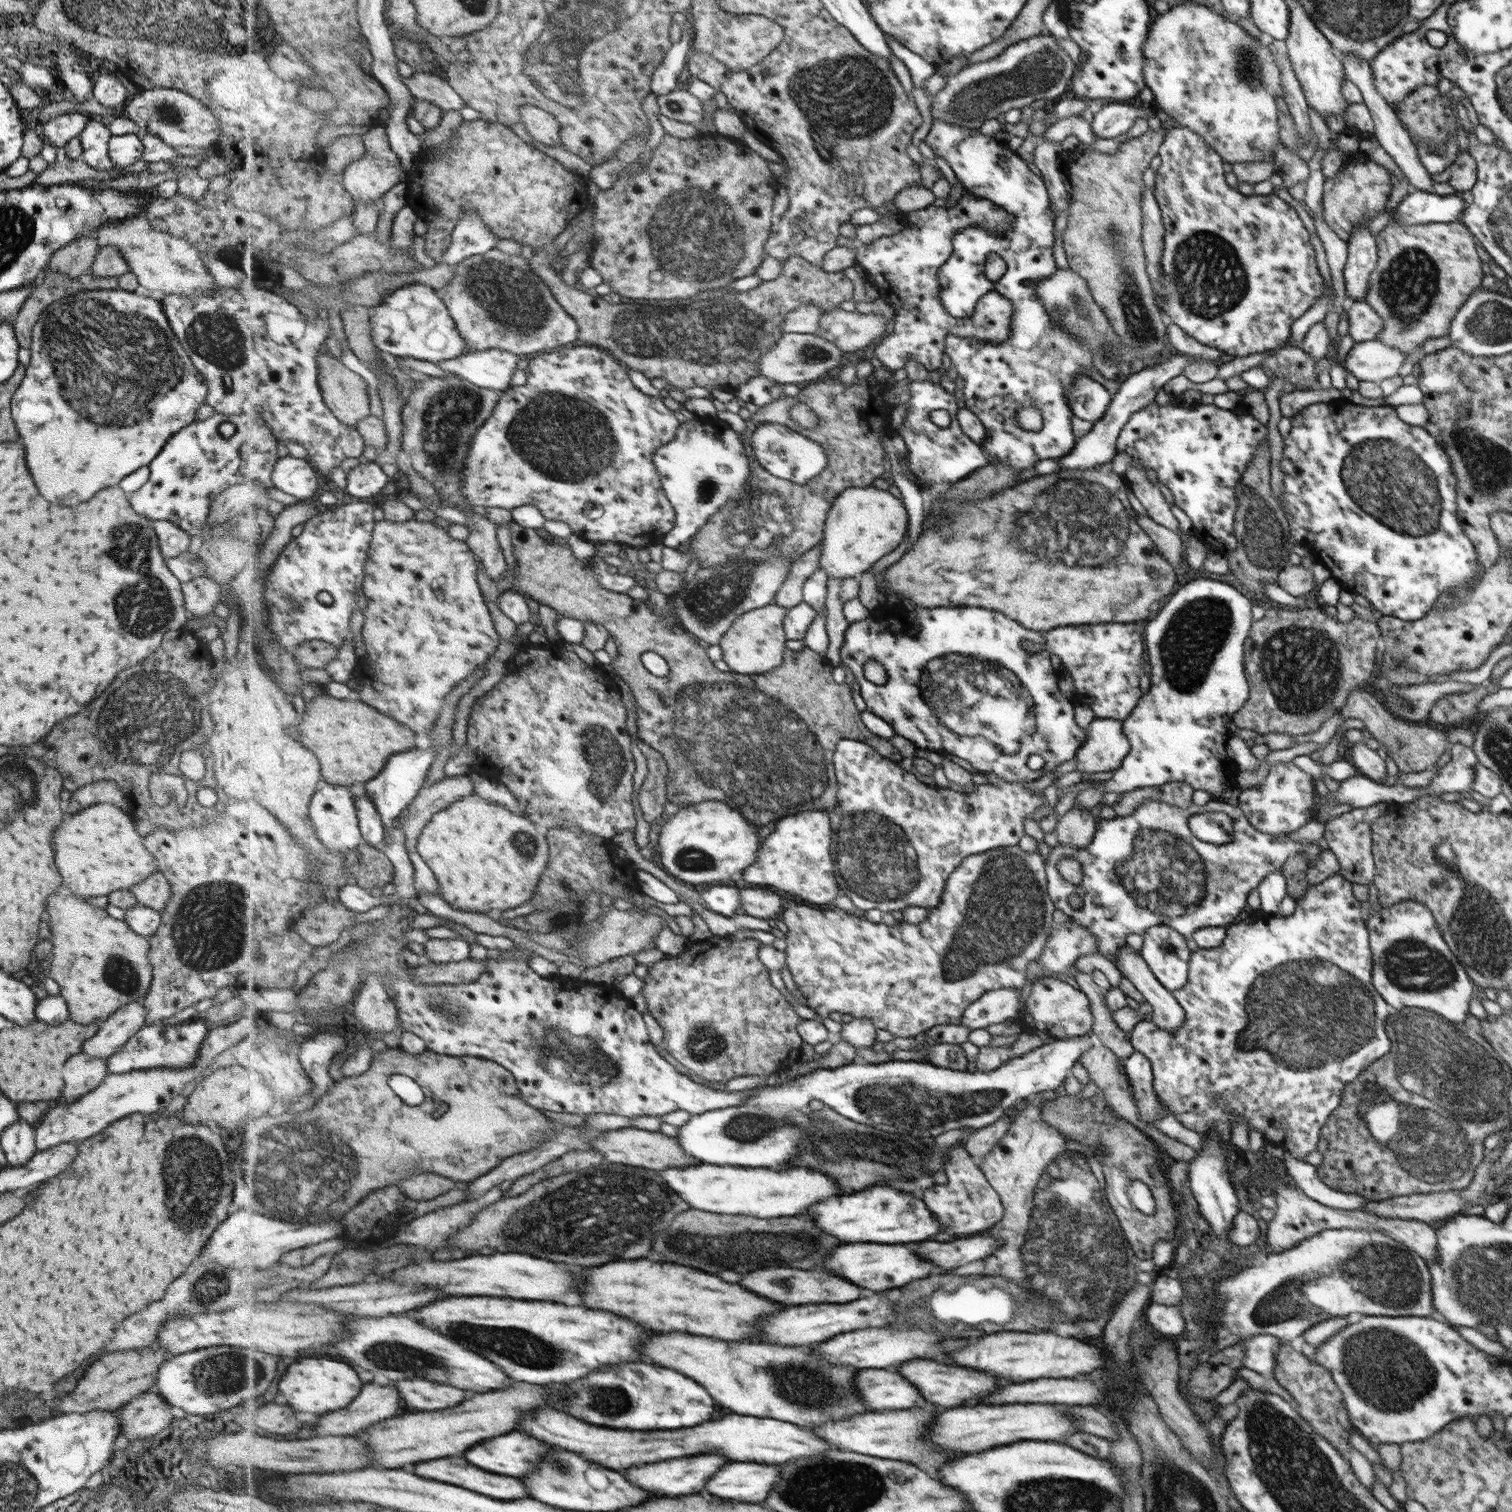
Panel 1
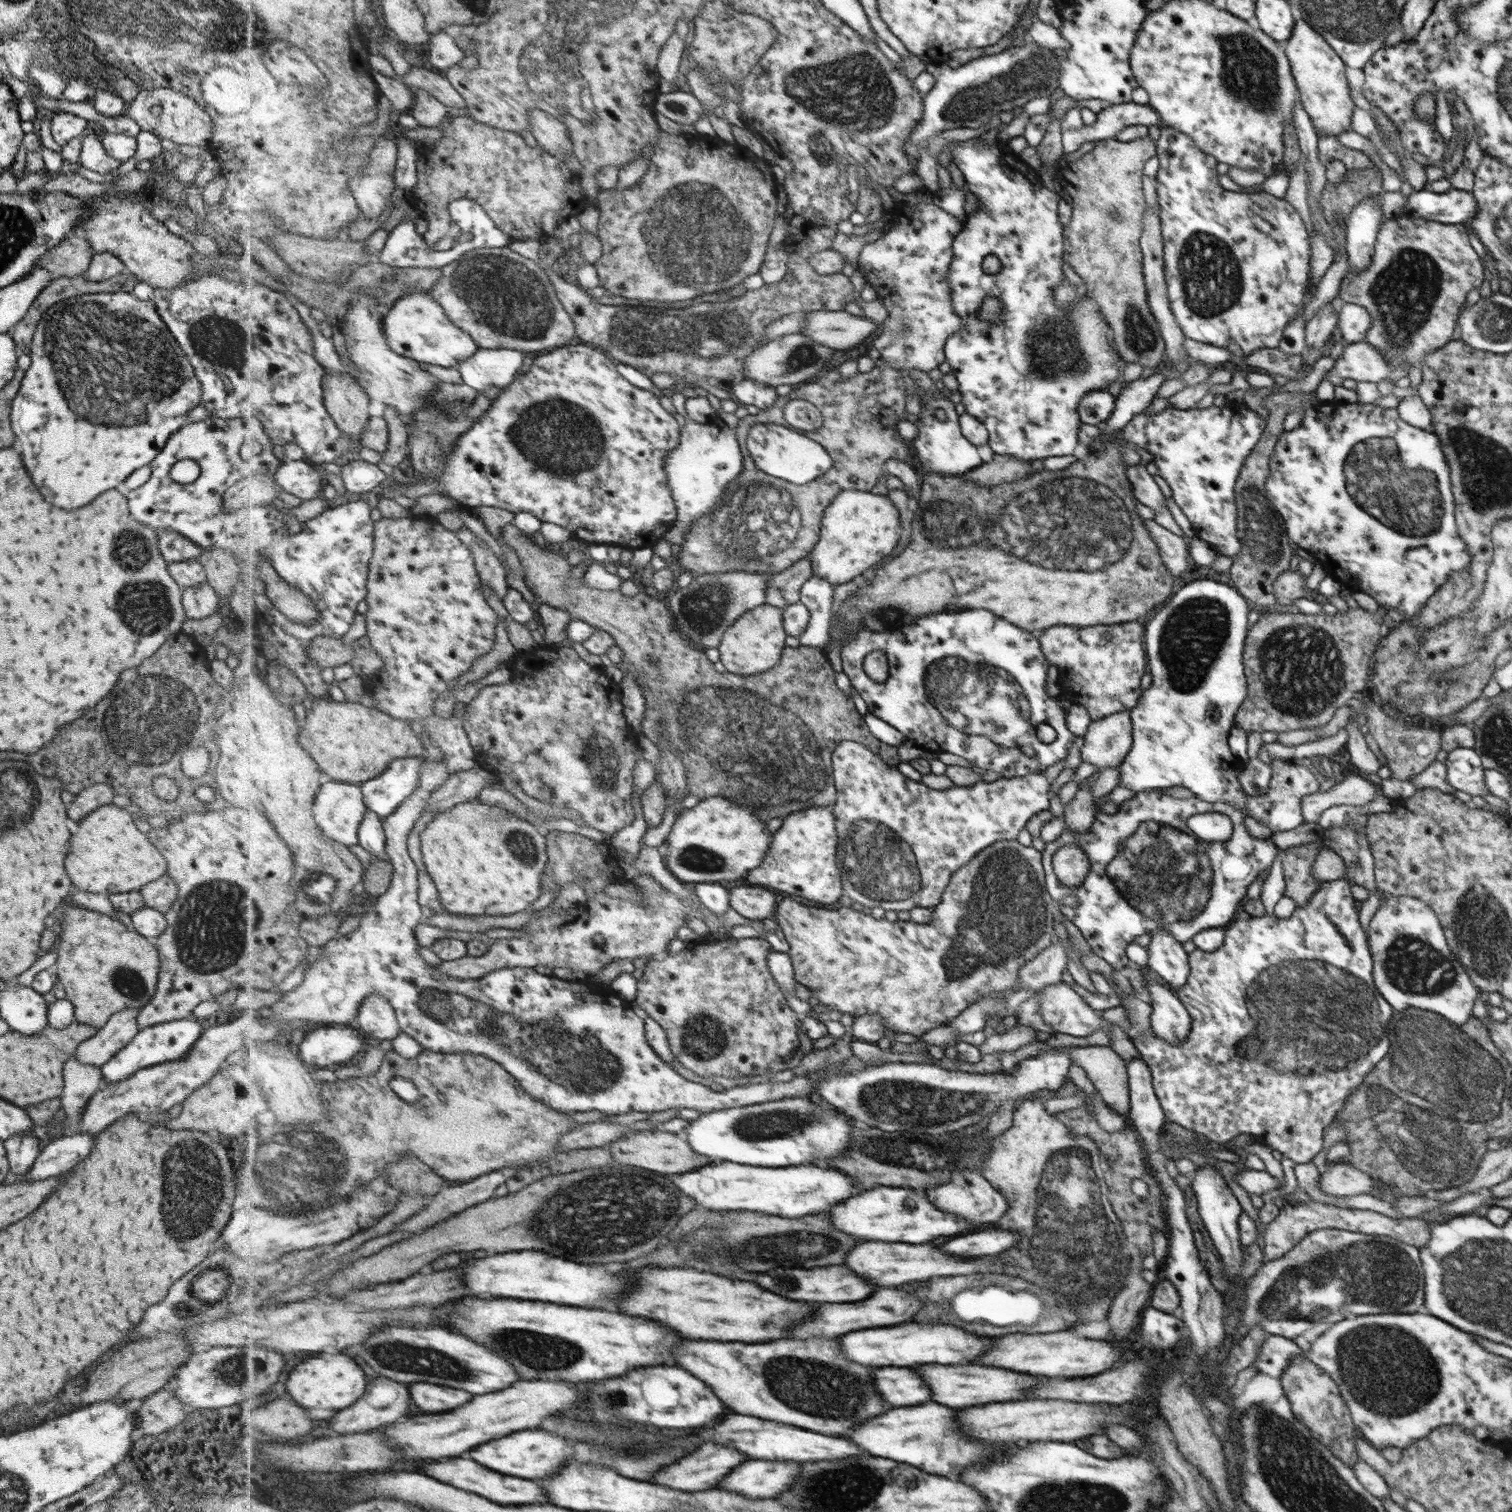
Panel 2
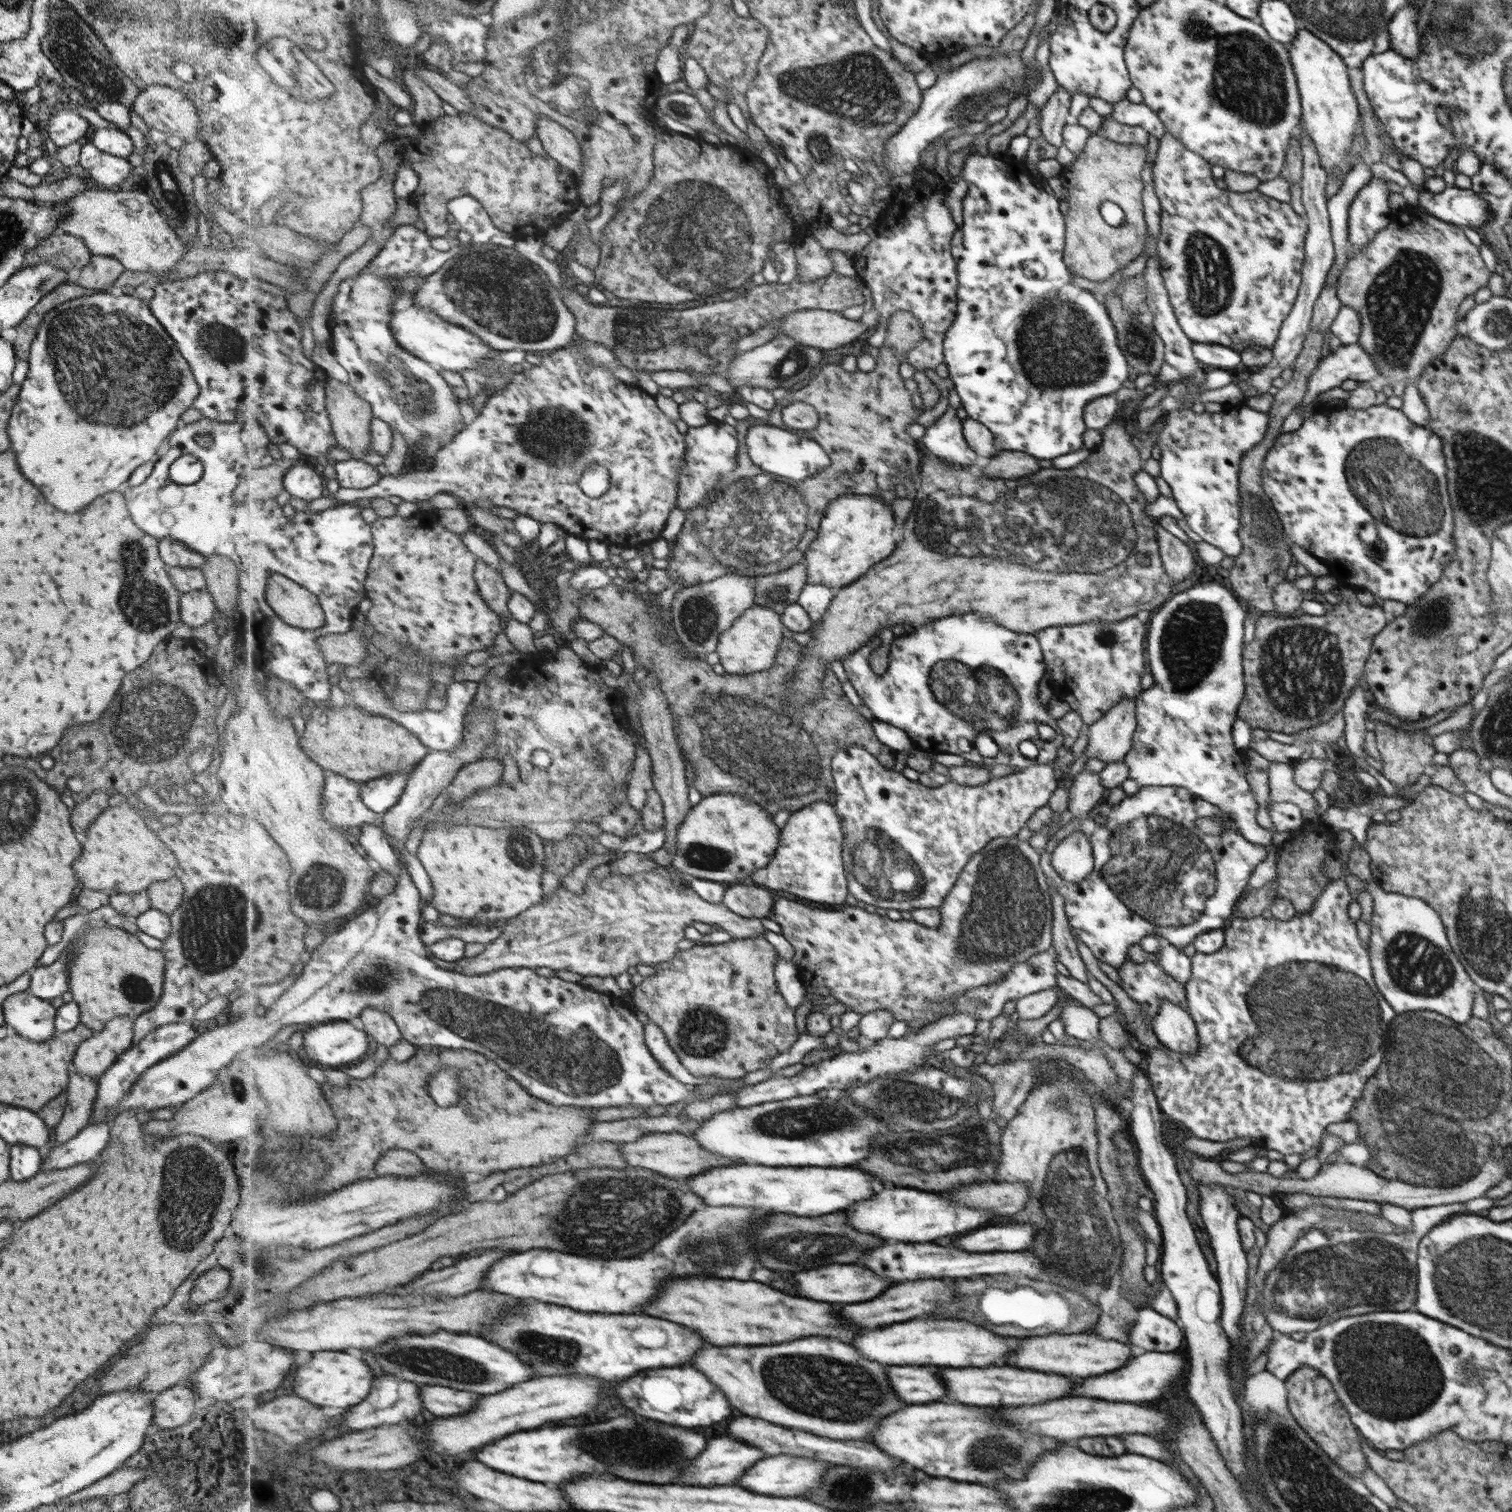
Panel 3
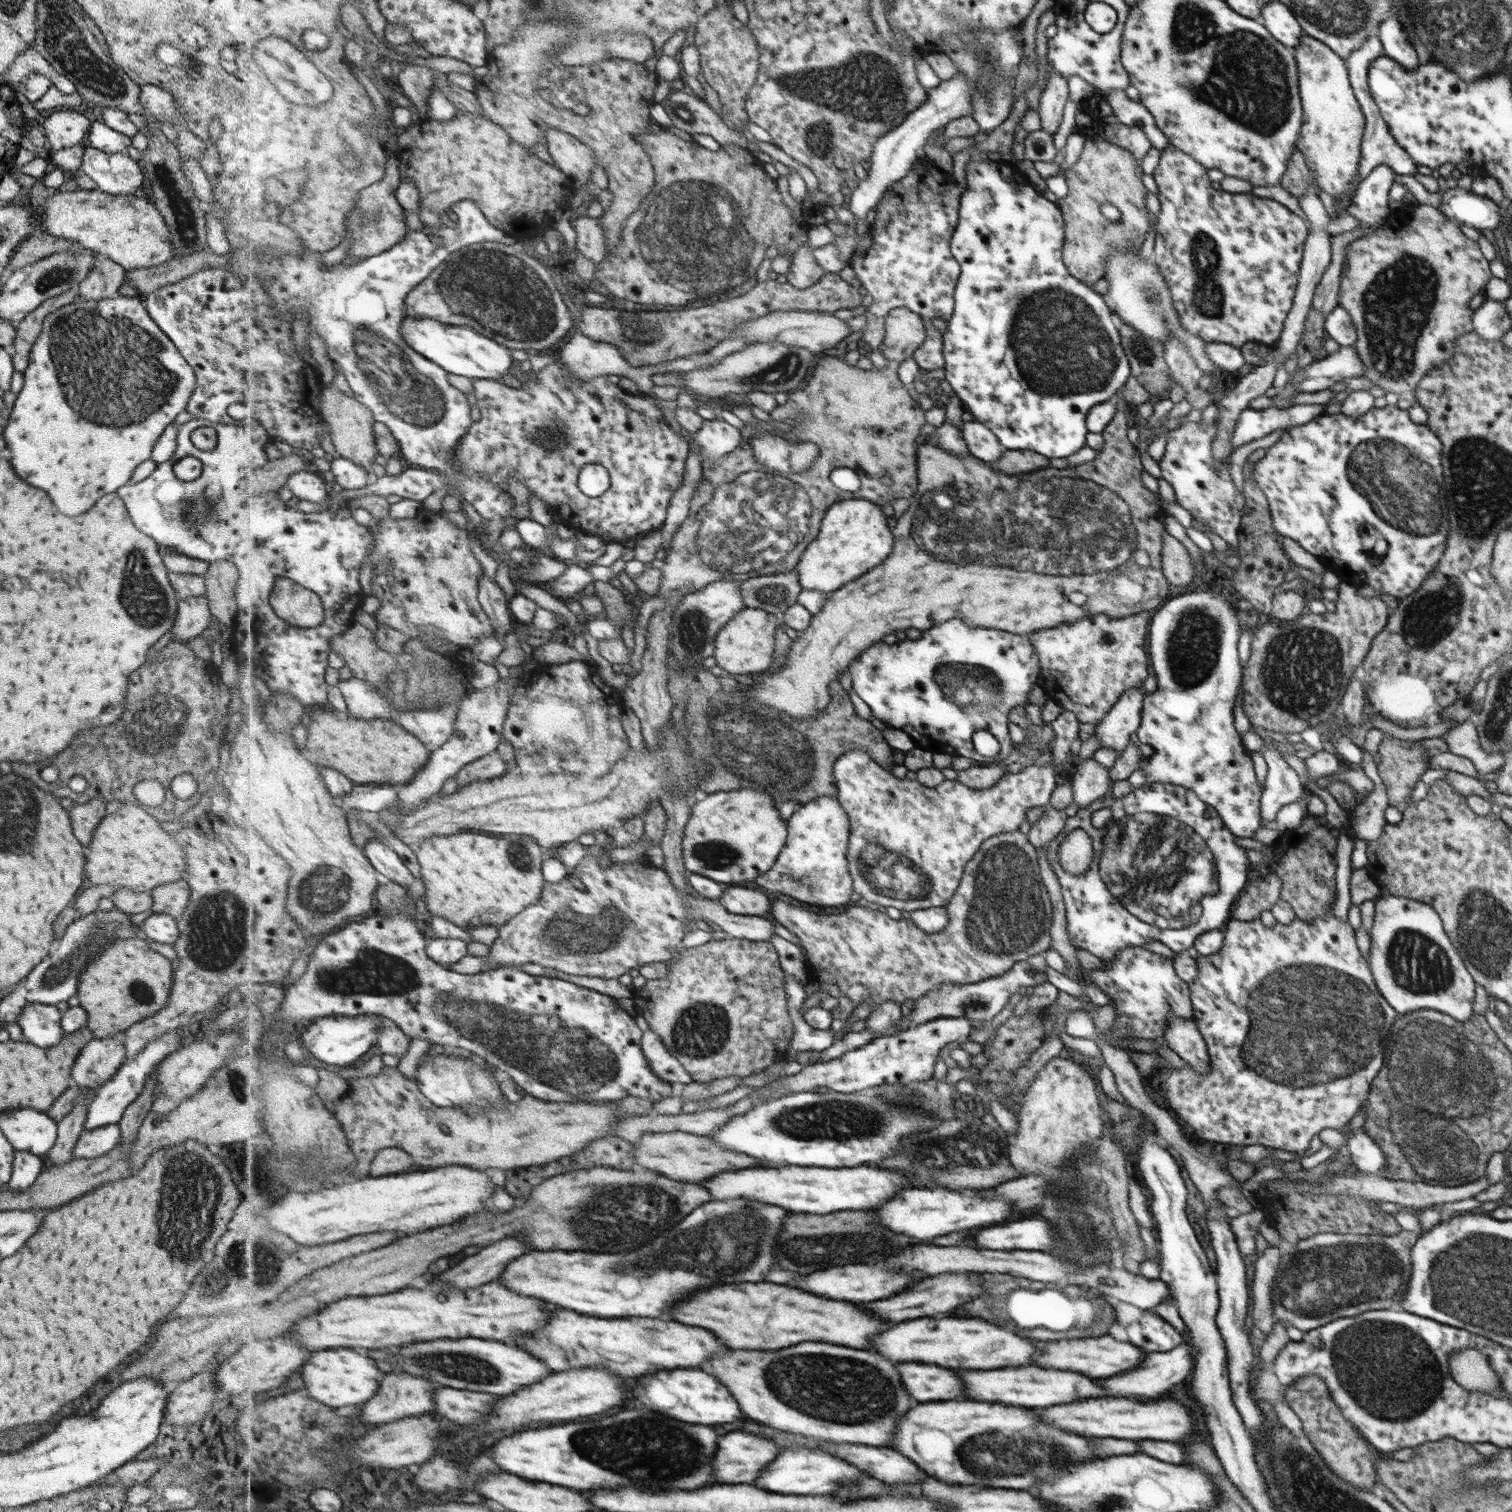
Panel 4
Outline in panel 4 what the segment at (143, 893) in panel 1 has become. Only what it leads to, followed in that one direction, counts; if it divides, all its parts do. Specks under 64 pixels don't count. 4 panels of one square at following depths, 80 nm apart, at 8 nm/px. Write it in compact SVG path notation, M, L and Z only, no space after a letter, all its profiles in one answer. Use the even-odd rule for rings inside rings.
M184 879L155 886L151 891L154 913L166 914L178 920L189 903L190 887Z

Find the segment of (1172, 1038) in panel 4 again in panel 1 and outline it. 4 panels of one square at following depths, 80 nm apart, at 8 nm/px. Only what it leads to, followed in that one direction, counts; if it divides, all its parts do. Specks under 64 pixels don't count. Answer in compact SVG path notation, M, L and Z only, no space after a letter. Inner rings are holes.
M1127 944L1115 956L1115 965L1134 984L1136 990L1142 993L1145 1002L1152 1006L1148 1020L1152 1020L1164 1032L1174 1034L1185 1021L1185 1010L1174 998L1173 992L1164 988L1152 974L1141 953Z

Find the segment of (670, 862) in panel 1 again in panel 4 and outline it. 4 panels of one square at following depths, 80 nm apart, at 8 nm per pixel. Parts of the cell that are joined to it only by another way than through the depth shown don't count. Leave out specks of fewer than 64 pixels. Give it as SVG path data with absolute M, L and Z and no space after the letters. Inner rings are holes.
M742 789L733 792L718 792L712 795L701 795L693 803L692 819L688 821L684 838L684 860L691 873L703 874L718 882L737 886L755 885L758 877L770 872L789 844L789 821L782 818L780 805L774 795L767 791Z

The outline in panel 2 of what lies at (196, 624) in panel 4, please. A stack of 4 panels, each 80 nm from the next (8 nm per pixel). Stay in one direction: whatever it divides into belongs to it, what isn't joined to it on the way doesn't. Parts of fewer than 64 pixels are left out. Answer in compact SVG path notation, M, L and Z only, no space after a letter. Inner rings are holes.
M207 582L182 589L182 604L188 619L202 620L217 611L223 610L222 602L220 602L215 588Z

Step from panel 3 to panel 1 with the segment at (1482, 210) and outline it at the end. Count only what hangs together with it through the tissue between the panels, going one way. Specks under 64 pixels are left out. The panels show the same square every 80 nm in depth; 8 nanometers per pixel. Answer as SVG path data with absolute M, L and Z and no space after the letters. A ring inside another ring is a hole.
M1435 192L1408 193L1400 204L1391 210L1392 220L1400 224L1430 224L1461 220L1465 202L1454 195L1441 196Z

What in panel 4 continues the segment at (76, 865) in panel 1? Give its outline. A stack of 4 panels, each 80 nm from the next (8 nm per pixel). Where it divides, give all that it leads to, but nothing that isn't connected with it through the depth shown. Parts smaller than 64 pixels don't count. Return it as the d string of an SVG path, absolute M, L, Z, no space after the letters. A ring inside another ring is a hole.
M123 803L117 812L102 817L90 840L90 854L85 857L84 872L90 884L110 884L118 889L136 892L150 891L155 886L182 879L186 861L182 847L176 843L174 834L164 832L155 818L148 816L149 809L135 804Z

